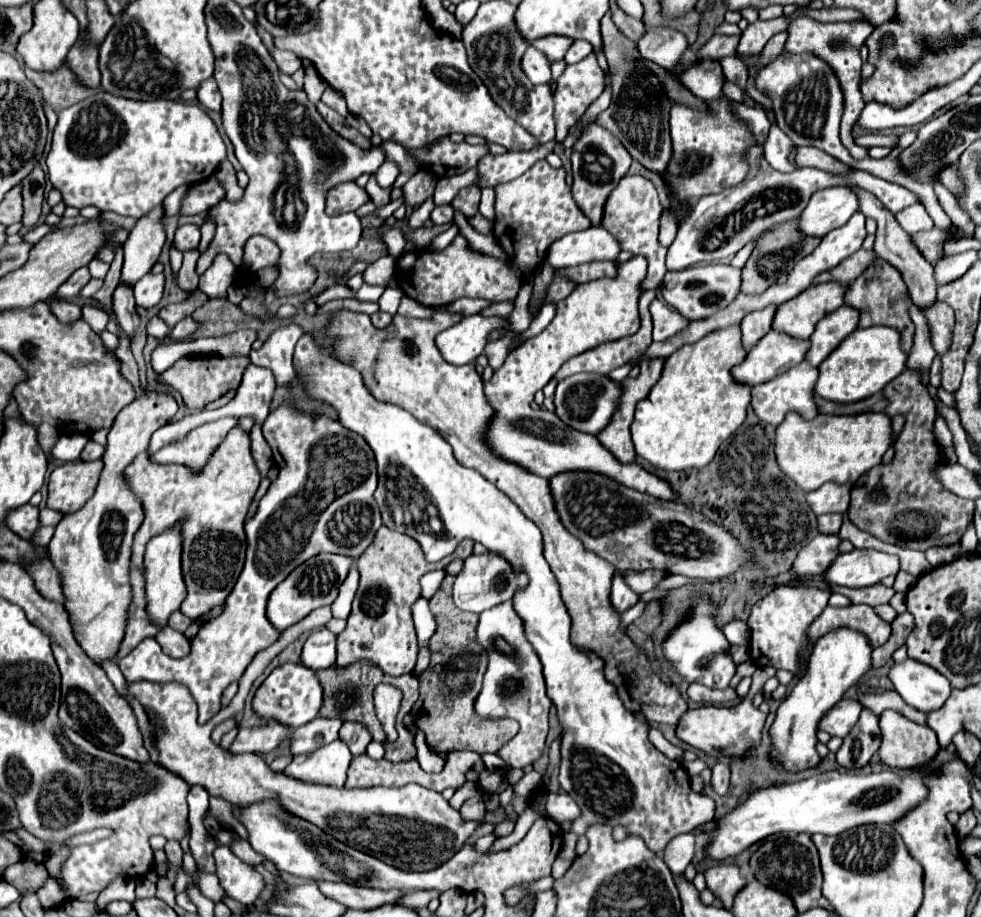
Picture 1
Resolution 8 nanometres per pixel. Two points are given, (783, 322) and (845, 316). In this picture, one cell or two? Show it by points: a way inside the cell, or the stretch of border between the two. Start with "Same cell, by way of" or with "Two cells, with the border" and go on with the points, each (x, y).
Two cells, with the border (809, 339), (813, 332), (815, 332), (817, 324), (825, 316), (828, 316), (846, 303)

